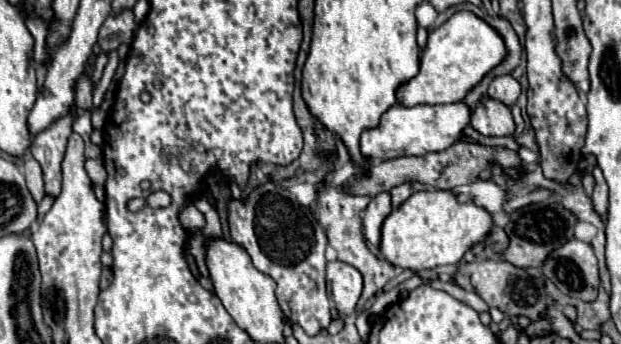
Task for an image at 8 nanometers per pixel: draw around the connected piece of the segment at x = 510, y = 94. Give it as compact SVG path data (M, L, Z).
M499 75L491 81L487 95L505 103L507 107L511 107L513 103L517 103L517 99L521 95L521 85L513 75Z

